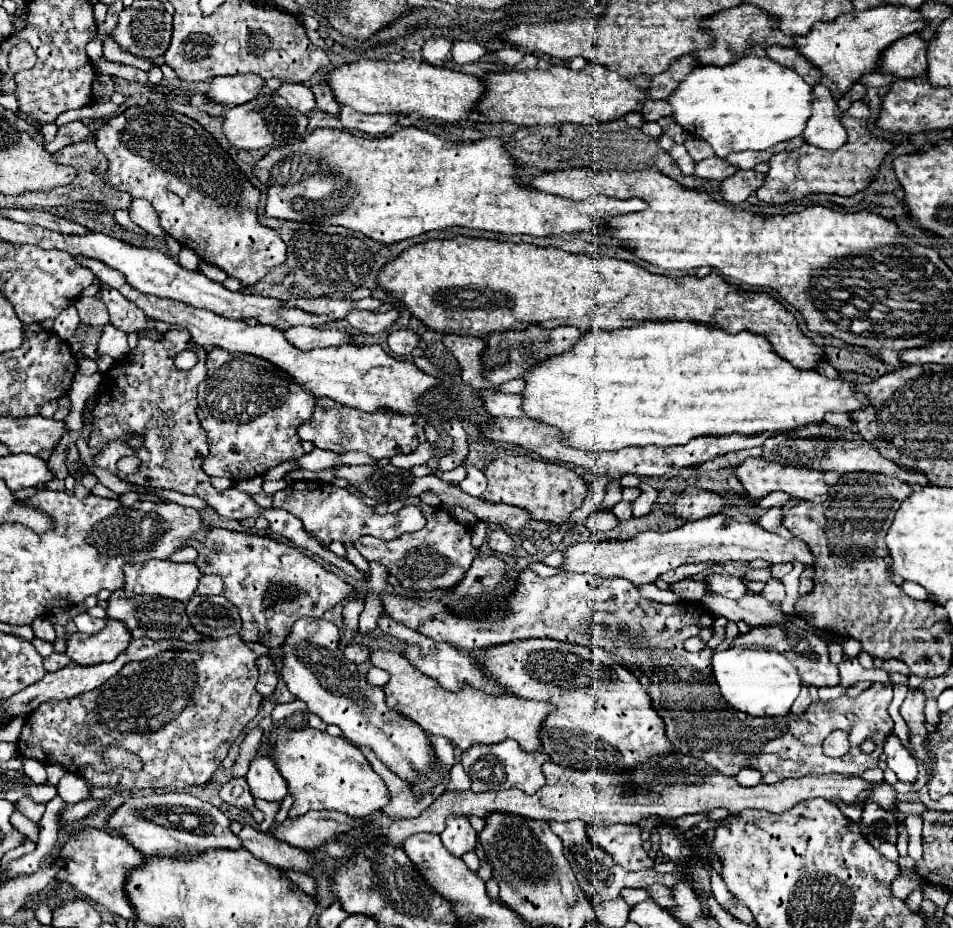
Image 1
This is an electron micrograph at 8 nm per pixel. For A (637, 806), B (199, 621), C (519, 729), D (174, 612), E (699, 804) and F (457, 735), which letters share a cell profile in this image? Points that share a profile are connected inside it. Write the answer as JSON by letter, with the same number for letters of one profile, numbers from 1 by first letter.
{"A":1,"B":2,"C":3,"D":4,"E":1,"F":3}

